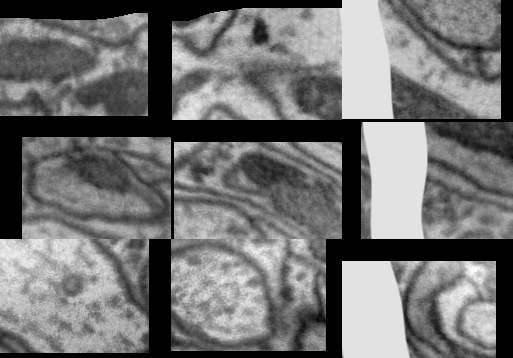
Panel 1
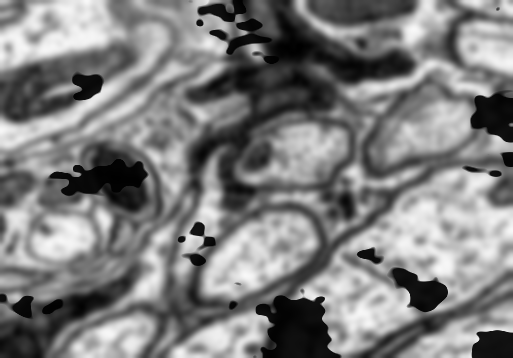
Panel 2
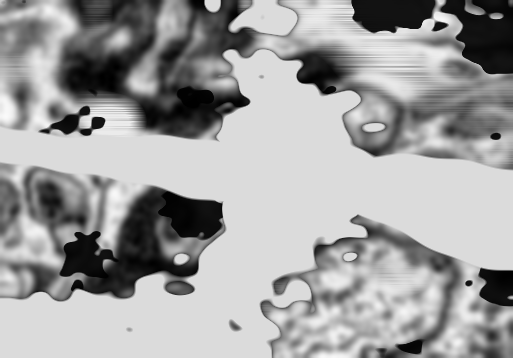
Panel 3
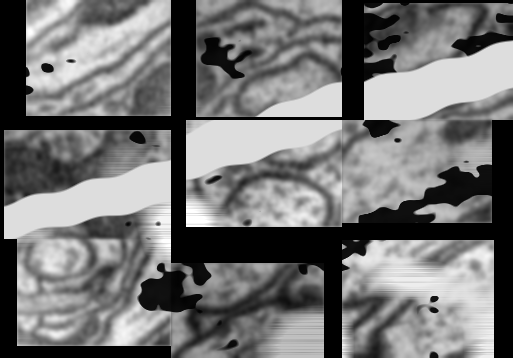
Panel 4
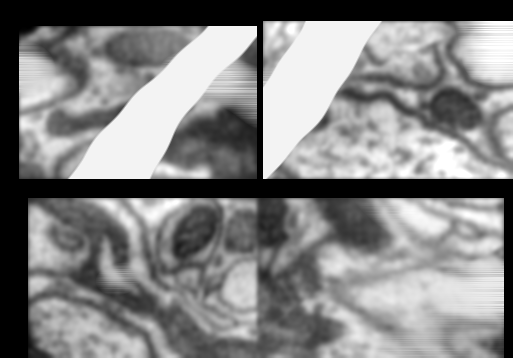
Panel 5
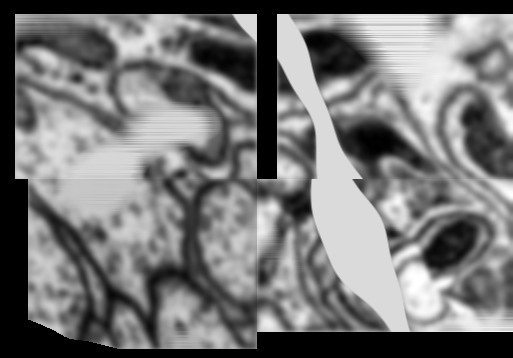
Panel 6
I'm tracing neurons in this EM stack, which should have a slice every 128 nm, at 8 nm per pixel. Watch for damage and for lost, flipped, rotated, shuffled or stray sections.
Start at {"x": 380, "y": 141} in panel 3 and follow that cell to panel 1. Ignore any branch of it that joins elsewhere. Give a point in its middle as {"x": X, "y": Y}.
{"x": 94, "y": 183}

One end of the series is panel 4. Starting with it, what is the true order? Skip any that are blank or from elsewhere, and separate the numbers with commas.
4, 1, 6, 2, 5, 3

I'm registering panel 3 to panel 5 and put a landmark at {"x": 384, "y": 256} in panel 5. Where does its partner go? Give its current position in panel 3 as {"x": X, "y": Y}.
{"x": 101, "y": 9}

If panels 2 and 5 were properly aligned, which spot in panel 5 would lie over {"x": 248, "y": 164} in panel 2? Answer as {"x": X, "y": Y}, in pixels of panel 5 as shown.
{"x": 59, "y": 242}

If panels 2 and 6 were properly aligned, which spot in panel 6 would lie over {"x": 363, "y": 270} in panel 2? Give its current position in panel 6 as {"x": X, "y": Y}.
{"x": 162, "y": 222}

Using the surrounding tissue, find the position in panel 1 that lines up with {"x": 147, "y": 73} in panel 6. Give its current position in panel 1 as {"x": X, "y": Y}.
{"x": 80, "y": 172}

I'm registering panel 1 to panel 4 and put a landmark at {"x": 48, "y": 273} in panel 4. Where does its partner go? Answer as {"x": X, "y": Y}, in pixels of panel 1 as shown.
{"x": 489, "y": 340}

